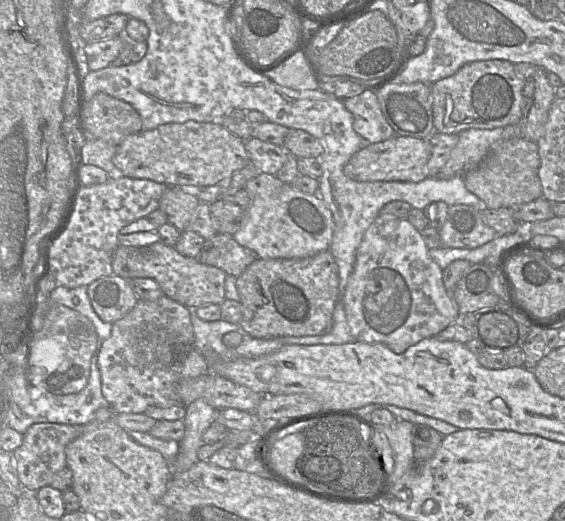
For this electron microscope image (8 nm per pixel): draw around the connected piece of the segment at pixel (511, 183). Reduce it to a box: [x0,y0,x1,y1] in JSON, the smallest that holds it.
[463,138,543,208]

